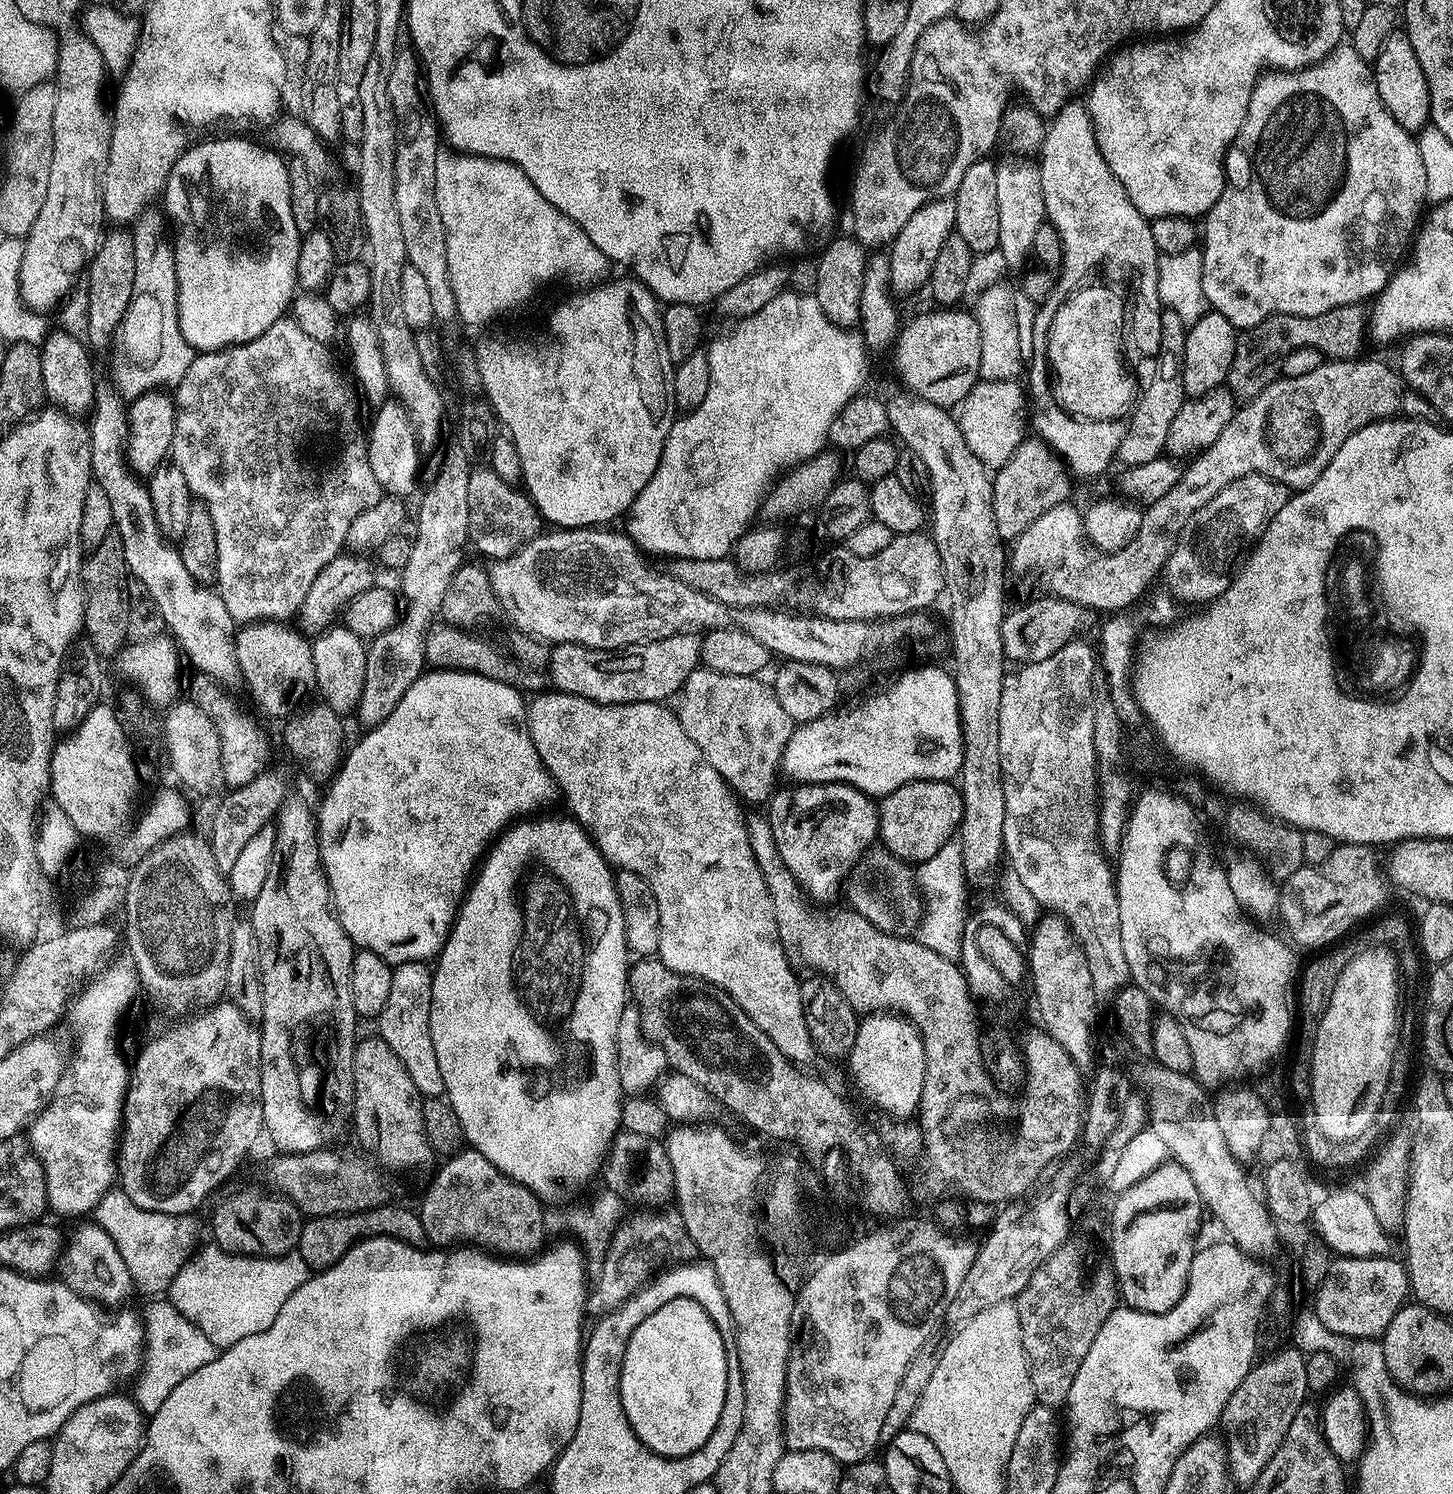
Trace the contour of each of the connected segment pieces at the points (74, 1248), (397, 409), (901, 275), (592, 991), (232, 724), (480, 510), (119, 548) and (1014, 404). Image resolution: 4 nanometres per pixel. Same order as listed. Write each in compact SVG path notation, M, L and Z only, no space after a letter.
M95 1222L77 1224L80 1225L69 1236L67 1233L60 1250L60 1283L74 1290L74 1294L78 1294L84 1300L93 1301L101 1306L122 1303L131 1292L134 1292L134 1285L130 1270L126 1270L126 1262L122 1262L122 1254L118 1254L118 1246L114 1246L110 1234L106 1234L106 1230L102 1230Z
M388 398L379 405L376 418L372 422L372 430L368 434L366 455L370 462L370 470L374 470L374 478L378 478L380 487L389 496L408 498L416 488L416 475L420 472L420 451L416 427L407 408L396 398Z
M942 196L939 200L926 202L914 215L906 221L906 226L890 241L888 261L890 262L890 278L893 293L910 292L922 288L934 270L934 258L938 258L938 250L942 250L942 242L956 226L956 201L952 196Z
M567 815L539 816L517 819L492 841L464 893L448 940L434 964L430 1038L434 1042L434 1058L438 1058L438 1066L442 1069L448 1105L452 1107L454 1114L458 1114L458 1122L471 1151L480 1152L482 1158L494 1162L494 1166L498 1166L502 1174L526 1186L526 1190L539 1196L541 1201L549 1202L548 1200L562 1199L564 1192L582 1187L595 1172L597 1175L601 1171L608 1148L622 1128L622 1093L616 1069L616 1035L618 1018L622 1018L622 1010L630 1000L630 953L612 865L596 849L595 841L575 818Z
M196 674L193 677L189 684L187 681L186 696L200 707L202 714L206 714L206 718L210 718L218 730L218 738L222 742L224 783L229 789L245 786L269 767L272 744L263 726L228 693L231 691L225 685L210 676Z
M491 466L483 467L473 467L470 482L466 486L466 503L470 505L468 538L471 547L488 556L489 561L501 560L541 535L542 517L519 487L498 478Z
M115 531L106 534L106 538L102 538L102 542L98 542L98 546L83 557L80 584L84 588L83 631L86 633L87 643L92 645L96 655L101 658L119 657L122 649L129 643L129 638L124 547Z
M979 381L960 406L958 419L963 437L974 456L985 467L998 470L1004 465L1021 441L1028 428L1028 400L1017 381Z

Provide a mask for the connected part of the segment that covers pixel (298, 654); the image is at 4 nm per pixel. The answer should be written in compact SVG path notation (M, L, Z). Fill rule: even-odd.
M257 620L243 625L244 628L235 633L236 661L240 667L240 680L248 687L252 700L268 716L287 718L305 703L304 695L313 691L316 683L314 660L312 658L312 640L303 632L284 622L275 620Z

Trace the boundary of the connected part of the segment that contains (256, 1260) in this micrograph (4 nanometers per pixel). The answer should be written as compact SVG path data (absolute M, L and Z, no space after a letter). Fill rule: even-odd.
M204 1246L178 1270L166 1296L178 1314L190 1318L217 1350L223 1350L250 1338L250 1334L270 1330L278 1310L286 1306L286 1298L305 1284L309 1275L306 1262L296 1250L284 1256L235 1256L215 1246Z

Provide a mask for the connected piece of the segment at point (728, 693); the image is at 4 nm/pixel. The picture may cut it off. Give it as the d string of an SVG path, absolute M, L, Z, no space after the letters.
M697 666L690 678L686 678L678 696L682 730L694 738L694 746L702 750L706 762L722 774L741 801L760 805L771 800L778 787L776 775L781 775L784 751L794 727L794 721L782 710L771 683L762 681L760 676L718 674Z

